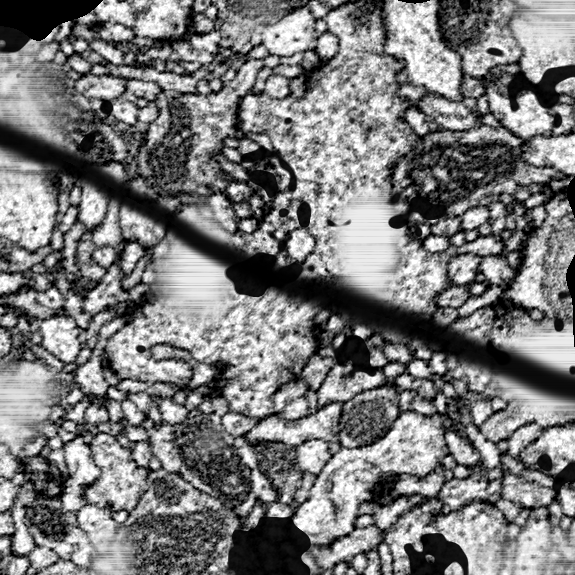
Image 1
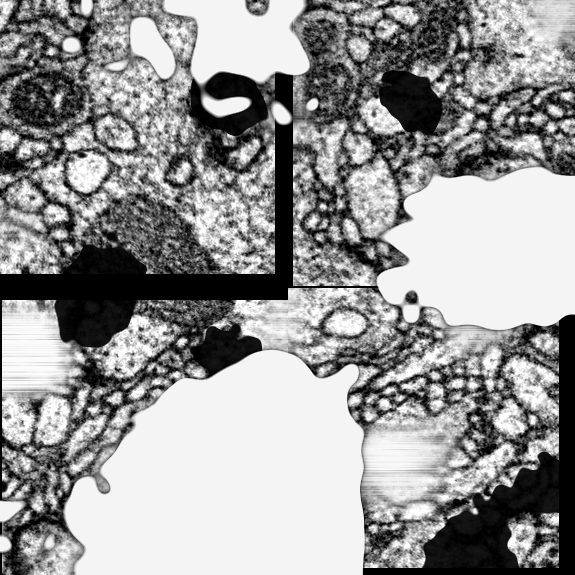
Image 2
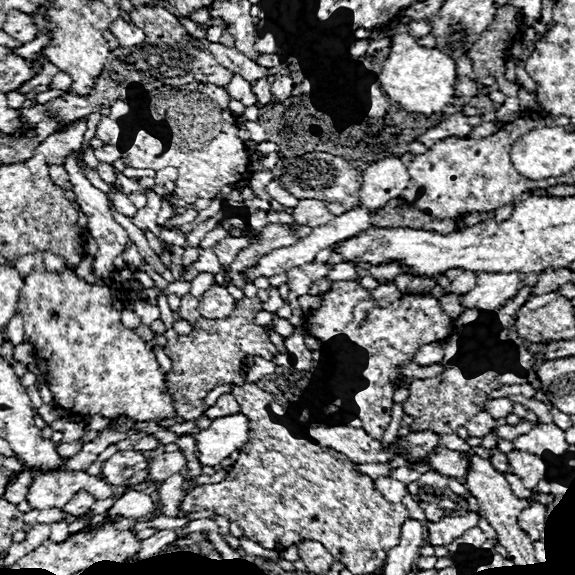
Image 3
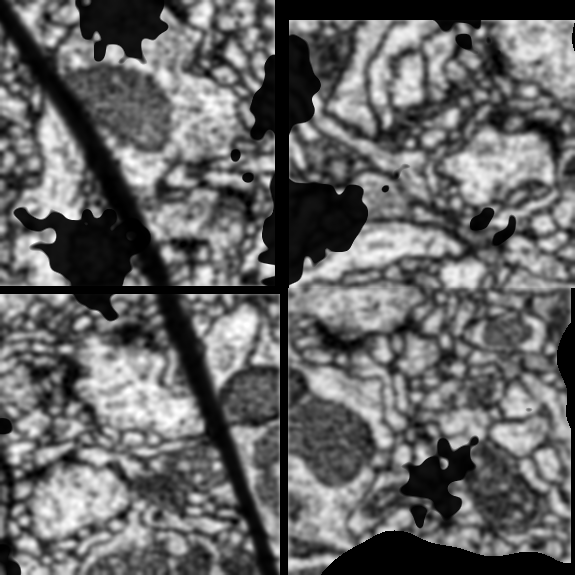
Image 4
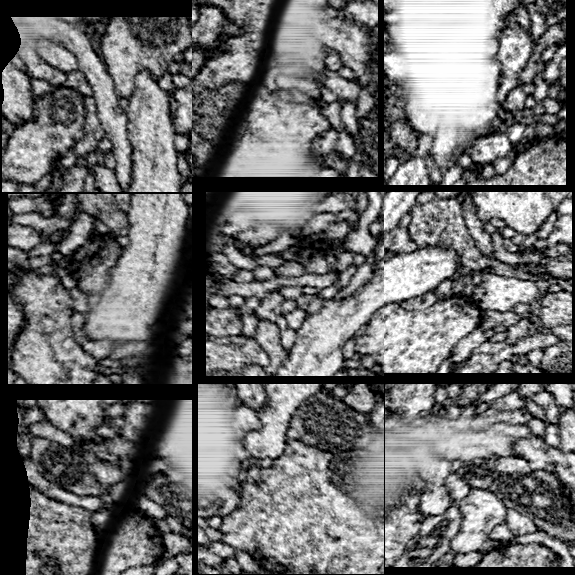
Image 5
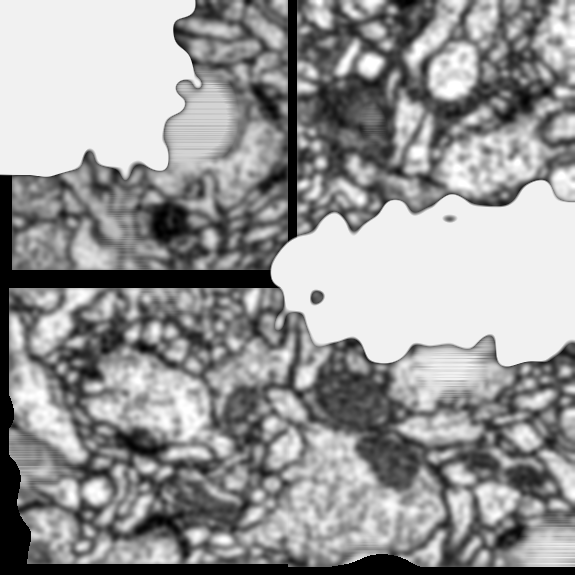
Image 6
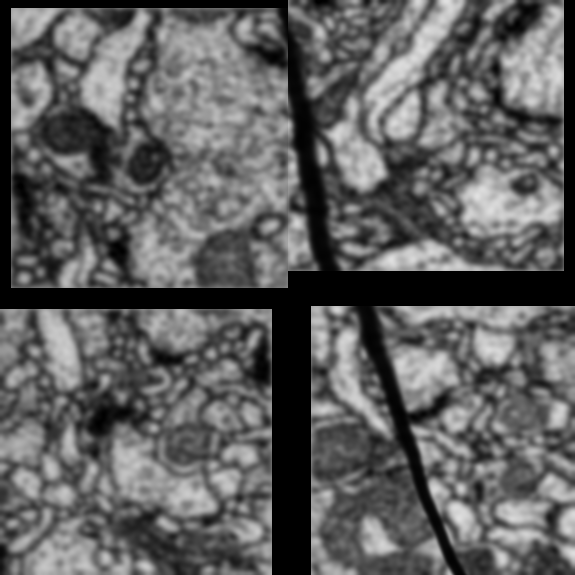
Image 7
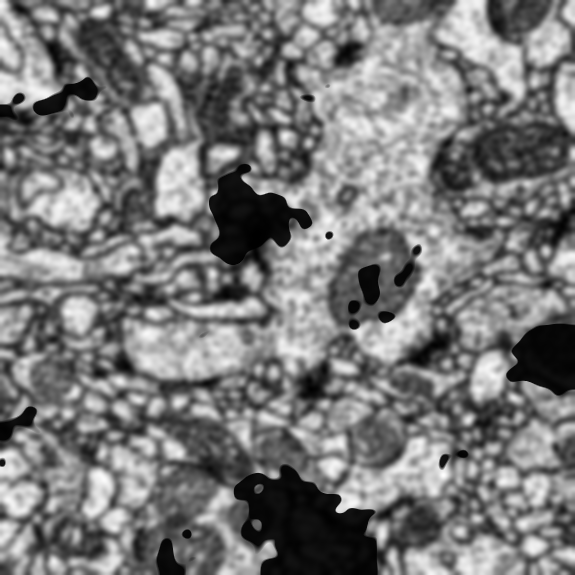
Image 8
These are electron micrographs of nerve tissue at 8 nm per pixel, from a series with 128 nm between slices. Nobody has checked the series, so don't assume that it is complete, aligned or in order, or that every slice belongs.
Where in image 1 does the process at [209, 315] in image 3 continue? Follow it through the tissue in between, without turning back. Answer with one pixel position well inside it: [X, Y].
[297, 409]

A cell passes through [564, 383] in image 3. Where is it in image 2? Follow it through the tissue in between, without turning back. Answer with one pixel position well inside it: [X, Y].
[442, 354]

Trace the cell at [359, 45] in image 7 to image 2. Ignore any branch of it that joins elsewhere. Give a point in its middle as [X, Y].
[409, 16]

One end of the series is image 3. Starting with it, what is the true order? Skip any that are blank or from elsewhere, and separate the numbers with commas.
3, 6, 5, 4, 7, 8, 1, 2

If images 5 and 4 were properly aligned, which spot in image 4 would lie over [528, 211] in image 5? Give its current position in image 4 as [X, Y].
[481, 174]

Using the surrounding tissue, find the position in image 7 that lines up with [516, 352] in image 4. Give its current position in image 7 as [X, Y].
[551, 438]

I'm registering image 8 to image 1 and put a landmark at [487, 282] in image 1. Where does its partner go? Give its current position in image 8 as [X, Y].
[523, 257]

